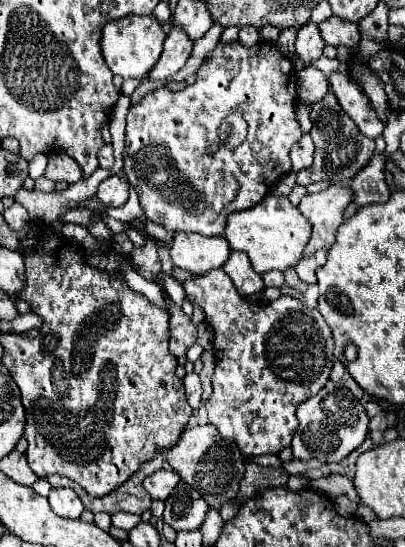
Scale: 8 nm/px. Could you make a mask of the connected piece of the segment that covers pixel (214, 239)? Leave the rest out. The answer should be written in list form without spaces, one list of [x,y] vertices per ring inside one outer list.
[[[176,232],[170,256],[178,268],[186,268],[194,274],[206,274],[208,270],[224,266],[230,256],[230,246],[222,236]]]

